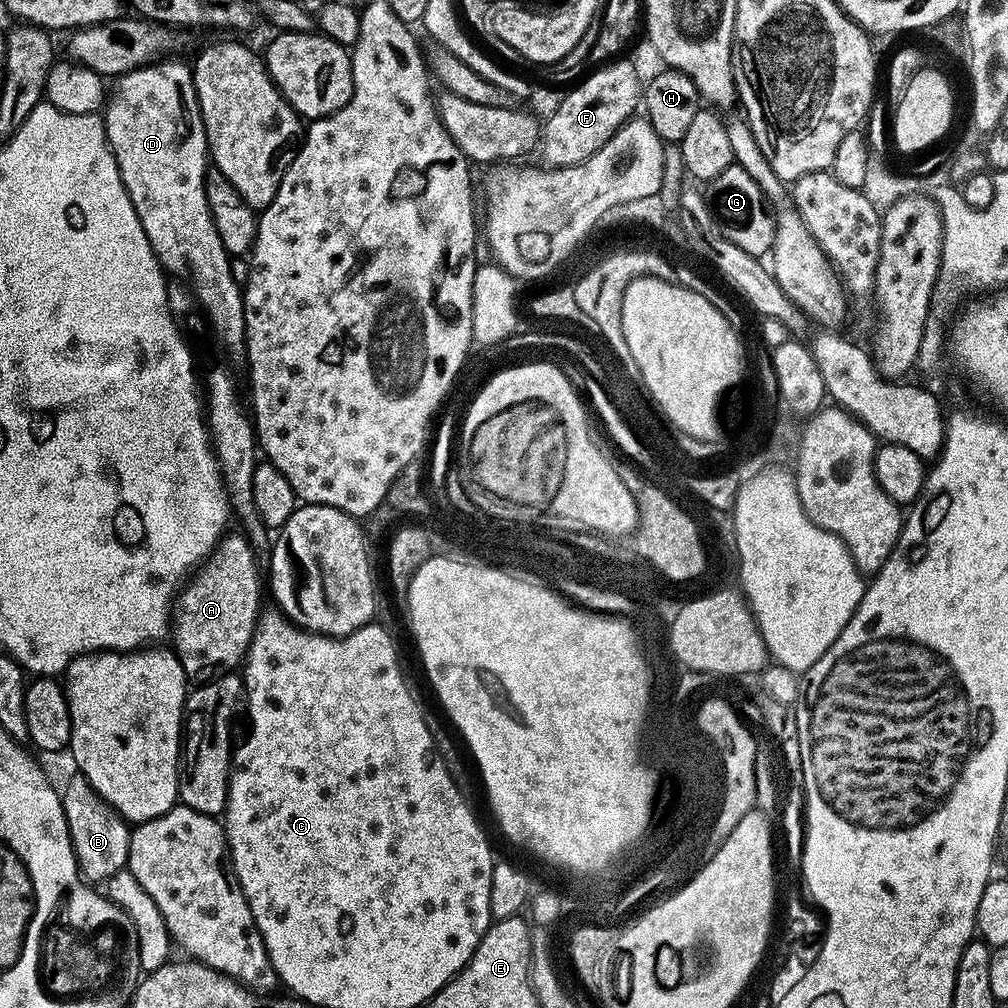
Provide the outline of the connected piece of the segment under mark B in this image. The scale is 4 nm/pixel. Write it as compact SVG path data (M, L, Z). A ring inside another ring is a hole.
M73 774L62 788L61 800L80 874L87 881L98 884L98 881L122 872L127 867L131 836L129 823L124 817L98 795L86 777L79 774Z

